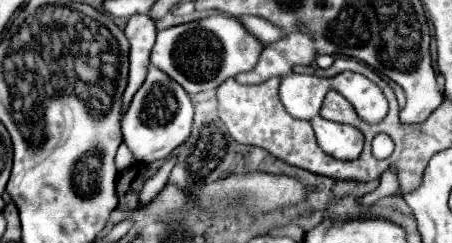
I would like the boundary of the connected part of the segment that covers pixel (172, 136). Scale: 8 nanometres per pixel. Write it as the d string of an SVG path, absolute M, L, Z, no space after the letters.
M153 64L147 68L147 78L143 86L137 90L137 94L131 100L129 110L121 118L121 130L123 140L131 148L137 162L149 164L155 160L167 158L177 146L187 142L193 130L193 104L187 92L183 92L181 84L175 84L171 76L165 72L159 72Z

